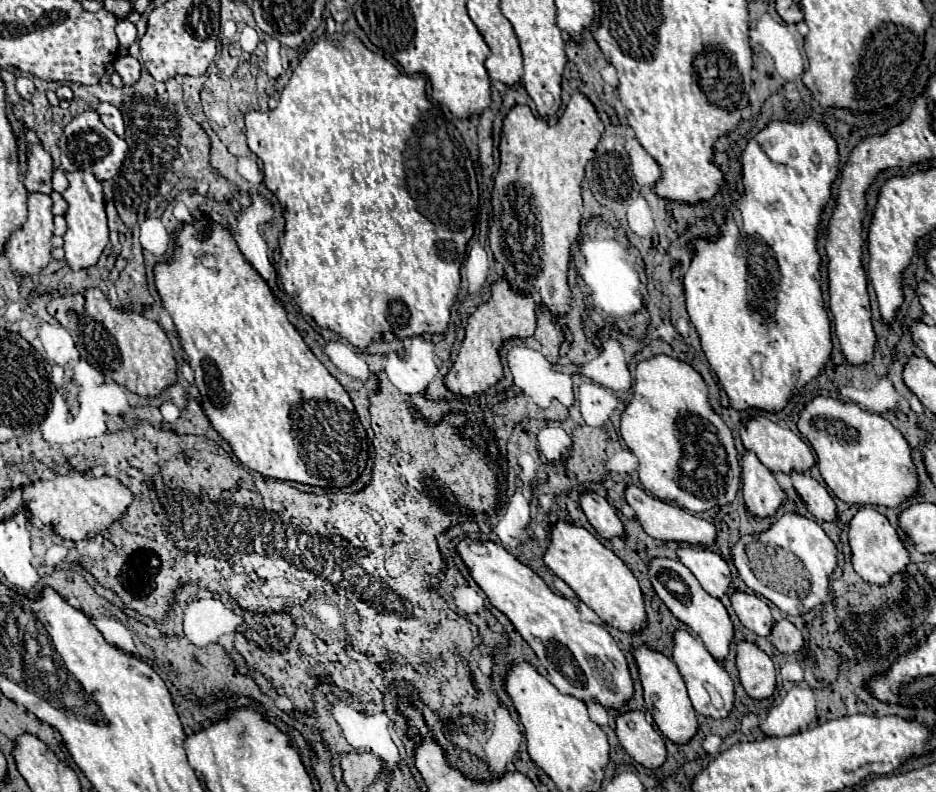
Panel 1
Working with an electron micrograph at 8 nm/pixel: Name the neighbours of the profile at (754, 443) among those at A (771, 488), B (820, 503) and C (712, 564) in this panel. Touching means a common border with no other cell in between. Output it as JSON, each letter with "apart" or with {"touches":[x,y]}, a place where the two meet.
{"A":{"touches":[760,461]},"B":{"touches":[799,472]},"C":"apart"}

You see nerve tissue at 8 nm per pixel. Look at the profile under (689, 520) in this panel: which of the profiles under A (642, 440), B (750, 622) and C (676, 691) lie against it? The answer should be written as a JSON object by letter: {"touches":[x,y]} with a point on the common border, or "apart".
{"A":{"touches":[668,501]},"B":"apart","C":"apart"}

